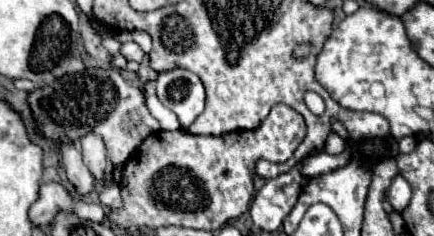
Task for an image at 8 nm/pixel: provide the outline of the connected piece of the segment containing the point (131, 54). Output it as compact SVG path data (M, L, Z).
M129 41L129 43L121 43L119 53L121 53L125 59L137 61L137 63L141 63L141 59L143 59L143 55L145 55L145 53L141 51L141 47L139 47L137 43L133 43L133 41Z

